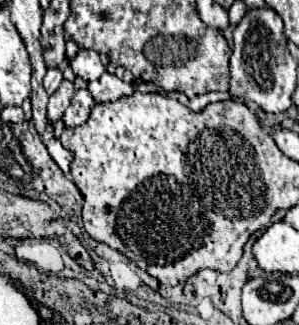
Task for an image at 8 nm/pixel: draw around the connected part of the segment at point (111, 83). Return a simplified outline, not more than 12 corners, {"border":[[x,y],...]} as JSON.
{"border":[[104,73],[88,83],[95,103],[134,93],[134,85]]}

